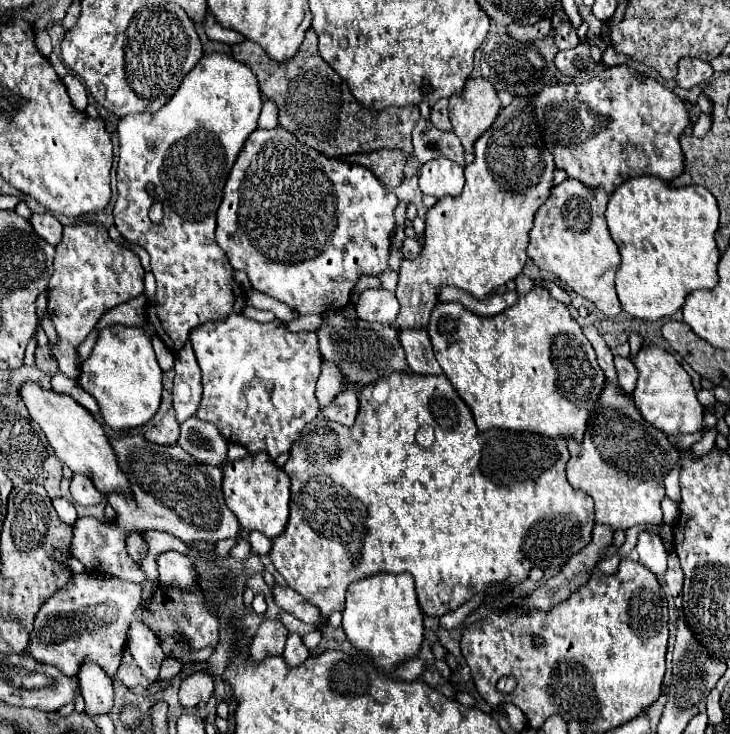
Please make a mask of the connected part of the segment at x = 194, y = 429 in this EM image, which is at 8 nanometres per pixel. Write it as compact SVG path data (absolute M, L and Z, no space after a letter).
M190 417L180 425L178 445L194 455L196 461L208 465L222 465L228 449L228 441L220 435L220 431L198 417Z

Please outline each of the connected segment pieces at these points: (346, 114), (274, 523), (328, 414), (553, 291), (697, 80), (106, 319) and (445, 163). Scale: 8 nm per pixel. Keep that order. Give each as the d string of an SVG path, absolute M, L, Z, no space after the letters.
M310 27L300 51L288 63L276 63L250 39L232 47L232 57L248 65L258 77L262 97L272 97L280 109L280 127L288 129L298 141L318 149L328 157L346 157L376 149L412 151L412 129L420 119L416 105L388 107L374 111L356 101L346 81L318 55L318 37Z
M246 455L238 461L228 461L224 465L224 501L238 517L238 523L248 531L260 531L274 539L280 535L288 523L290 515L290 479L288 473L268 459L268 455Z
M354 389L342 391L334 403L322 409L324 419L336 421L342 425L352 425L356 419L356 413L358 413L358 393Z
M548 281L548 283L546 283L546 289L550 291L550 295L552 295L554 299L570 305L570 295L566 293L566 289L564 289L562 285L558 285L558 283L554 283L554 281Z
M684 57L678 63L678 75L676 81L680 87L684 89L692 89L696 85L700 85L702 81L710 81L714 75L714 69L708 61L700 61L700 59L690 59Z
M138 295L136 299L130 299L128 303L120 303L120 307L112 307L112 311L106 311L100 317L100 323L96 323L96 331L102 327L108 327L112 323L122 323L122 325L136 325L142 327L146 323L146 297Z
M446 157L432 159L420 167L418 187L424 195L442 199L444 195L460 195L464 187L464 169Z

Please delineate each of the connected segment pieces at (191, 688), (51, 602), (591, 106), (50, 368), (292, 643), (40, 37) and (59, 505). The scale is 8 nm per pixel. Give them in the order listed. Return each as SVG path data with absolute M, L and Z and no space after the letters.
M197 672L180 683L178 698L184 707L196 707L200 701L209 700L214 693L214 682L210 675Z
M72 573L72 579L60 591L50 595L50 599L46 599L42 603L40 611L36 613L28 653L34 661L44 663L44 665L52 665L68 677L74 677L80 671L80 663L90 657L94 663L98 663L112 677L112 675L116 675L118 665L122 661L122 653L124 653L122 647L126 643L126 633L128 633L128 627L132 623L130 613L136 611L138 603L140 603L140 587L136 587L134 583L120 581L120 579L110 577L110 575Z
M628 65L606 67L588 83L554 83L544 87L532 99L544 143L550 147L556 167L564 169L568 177L578 179L588 187L604 187L606 193L614 193L618 185L638 175L654 175L664 181L672 181L684 167L680 135L690 125L690 115L678 95L662 87L646 73L640 73Z
M36 347L36 367L48 375L54 375L58 371L56 359L52 357L48 347Z
M290 633L286 639L286 649L282 653L282 657L288 661L288 665L300 665L308 659L310 651L304 647L302 637L298 633Z
M38 29L38 31L36 31L36 47L38 47L38 51L40 51L44 57L48 57L48 55L52 53L50 37L48 37L48 33L46 33L46 31L42 31L42 29Z
M54 499L52 501L54 503L54 509L58 511L58 517L64 521L64 523L68 523L68 525L72 525L74 521L76 521L76 509L74 509L74 505L70 503L70 501L66 501L66 499Z

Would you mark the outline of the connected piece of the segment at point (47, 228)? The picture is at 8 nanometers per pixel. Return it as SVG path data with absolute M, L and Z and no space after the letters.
M42 213L42 215L32 215L30 219L34 231L46 239L50 245L56 245L62 237L62 223L52 215L52 213Z

